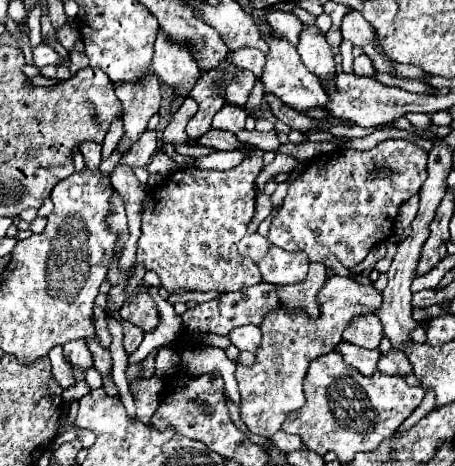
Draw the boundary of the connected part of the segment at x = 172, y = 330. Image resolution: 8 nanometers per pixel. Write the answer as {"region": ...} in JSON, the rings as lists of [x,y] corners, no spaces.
{"region":[[[149,288],[155,304],[157,304],[157,310],[159,310],[159,316],[161,316],[161,322],[157,326],[157,330],[145,334],[143,338],[143,344],[137,348],[137,352],[133,352],[129,356],[129,364],[133,362],[141,362],[147,358],[147,354],[159,346],[165,346],[169,342],[173,342],[181,330],[181,316],[173,310],[173,304],[169,304],[165,298],[159,296],[157,288]]]}

